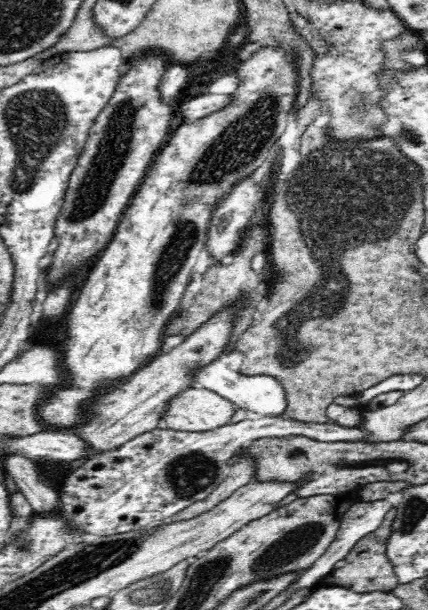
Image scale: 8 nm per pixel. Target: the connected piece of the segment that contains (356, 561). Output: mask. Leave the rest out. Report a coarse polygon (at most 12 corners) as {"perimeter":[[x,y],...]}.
{"perimeter":[[397,517],[359,540],[347,564],[319,585],[389,593],[400,583],[387,557]]}

